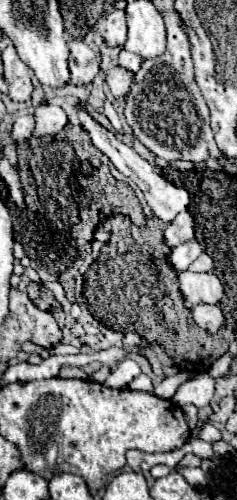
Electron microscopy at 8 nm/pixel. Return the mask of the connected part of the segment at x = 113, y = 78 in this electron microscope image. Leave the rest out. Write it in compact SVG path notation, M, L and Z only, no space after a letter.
M112 67L106 73L106 83L112 87L114 97L124 97L128 93L130 83L132 83L132 73L124 71L122 67Z

